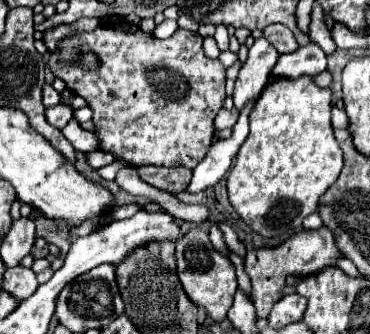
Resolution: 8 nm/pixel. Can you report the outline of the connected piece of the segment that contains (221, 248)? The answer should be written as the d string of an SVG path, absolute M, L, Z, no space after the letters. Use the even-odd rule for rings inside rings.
M210 226L210 242L212 242L212 246L218 250L218 252L222 252L224 256L228 254L228 248L226 248L226 244L224 244L224 240L222 240L222 232L220 232L220 228L218 226Z

